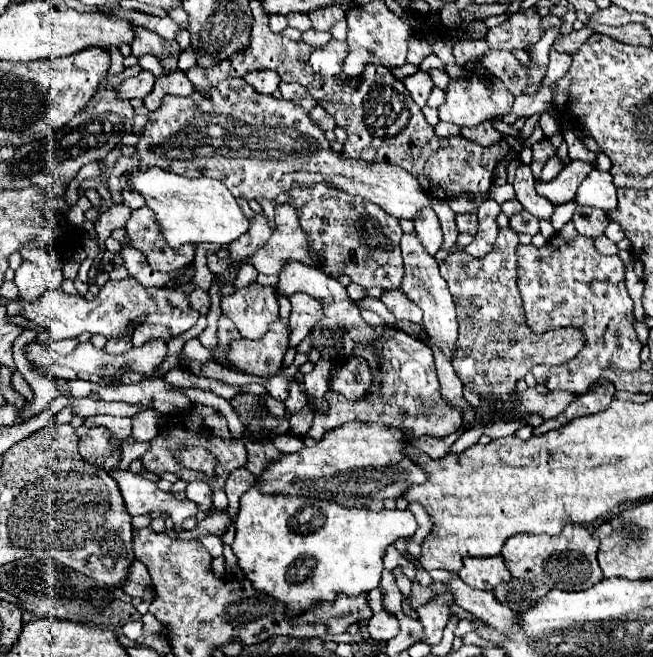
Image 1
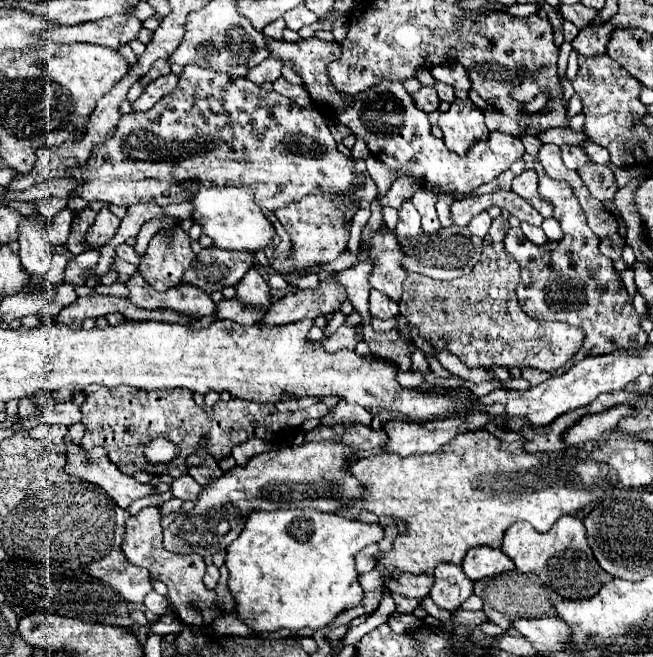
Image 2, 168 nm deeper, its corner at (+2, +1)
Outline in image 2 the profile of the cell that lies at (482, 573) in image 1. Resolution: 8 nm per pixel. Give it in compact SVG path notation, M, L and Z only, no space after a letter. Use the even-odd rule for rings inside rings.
M476 546L466 552L462 568L470 580L482 580L486 576L514 570L514 562L508 560L508 556L500 548Z

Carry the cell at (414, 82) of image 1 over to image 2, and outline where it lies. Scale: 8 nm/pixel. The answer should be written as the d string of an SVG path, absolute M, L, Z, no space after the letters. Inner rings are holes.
M422 86L418 92L412 94L412 98L416 100L416 106L422 110L422 112L434 112L438 110L440 106L440 100L438 100L438 94L432 86Z

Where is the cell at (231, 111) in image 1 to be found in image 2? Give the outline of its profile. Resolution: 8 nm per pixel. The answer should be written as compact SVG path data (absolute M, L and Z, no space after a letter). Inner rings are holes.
M184 66L184 74L180 76L178 88L174 92L170 92L168 96L164 96L162 100L158 100L150 110L124 114L118 122L116 132L108 140L104 140L102 144L96 144L92 148L92 154L90 154L88 162L84 166L68 170L66 178L72 178L72 180L78 182L78 186L70 192L70 196L80 196L86 202L98 200L98 202L110 202L110 204L118 204L118 206L132 206L136 202L152 202L152 204L158 204L158 206L168 206L168 204L174 204L174 202L184 202L188 200L191 194L196 193L199 182L200 184L216 184L216 186L248 186L248 188L254 190L256 204L260 204L260 208L264 208L264 210L278 210L278 208L288 206L290 202L296 202L296 200L300 200L308 194L314 194L314 192L354 190L354 188L364 184L362 174L358 174L358 178L356 178L354 160L346 158L336 148L336 142L334 142L334 138L328 130L328 120L318 108L302 108L296 102L288 100L286 96L282 96L274 90L266 90L266 88L260 88L260 86L252 84L248 78L224 76L220 72L212 72L212 70L206 70L206 68L200 68L200 66ZM186 182L194 182L194 188L193 186L184 188Z

